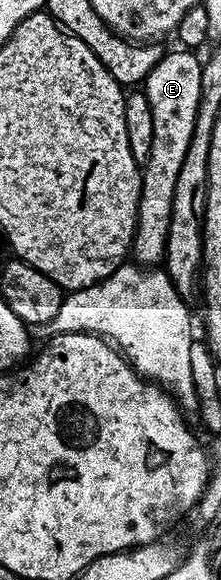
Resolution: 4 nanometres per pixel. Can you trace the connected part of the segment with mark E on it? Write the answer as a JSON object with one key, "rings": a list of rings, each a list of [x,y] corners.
{"rings":[[[175,48],[175,51],[164,53],[163,59],[153,68],[153,72],[149,72],[149,76],[143,83],[141,83],[141,93],[149,100],[149,112],[153,112],[153,144],[149,148],[149,156],[147,161],[142,163],[141,166],[141,196],[139,197],[139,203],[137,204],[137,224],[135,225],[135,235],[131,241],[131,248],[129,251],[130,257],[134,259],[138,265],[146,266],[148,268],[155,268],[164,261],[164,254],[166,252],[166,237],[169,236],[169,224],[170,224],[170,213],[173,212],[173,192],[176,191],[177,176],[180,175],[181,164],[184,163],[185,152],[189,149],[189,142],[193,138],[193,126],[197,119],[197,108],[201,101],[201,74],[203,62],[201,58],[187,48]]]}

